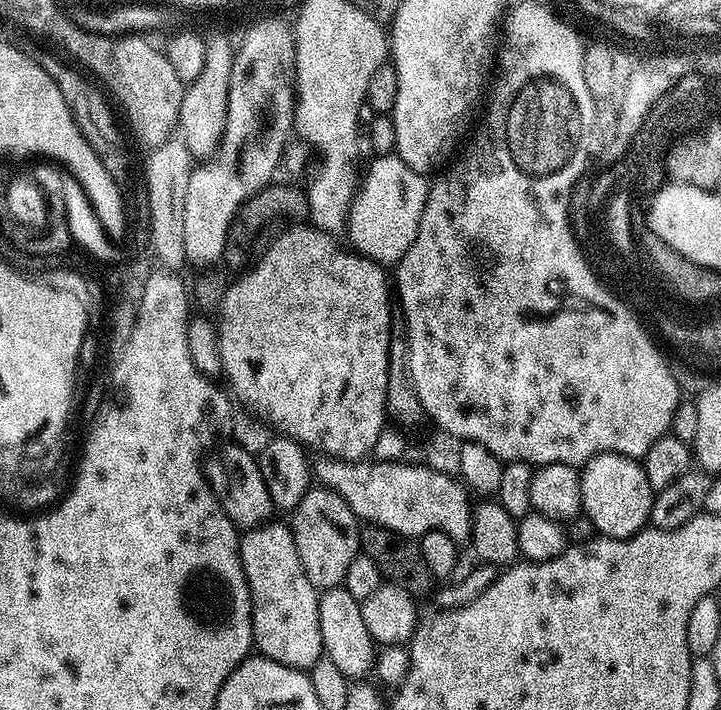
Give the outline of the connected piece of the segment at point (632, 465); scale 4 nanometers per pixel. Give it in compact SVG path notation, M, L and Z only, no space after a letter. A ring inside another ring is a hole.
M603 452L583 465L580 472L582 512L590 518L590 522L594 522L600 536L611 536L613 540L625 540L627 536L633 536L635 532L641 531L649 523L653 499L654 493L644 473L643 463L631 456L619 456L617 452Z

